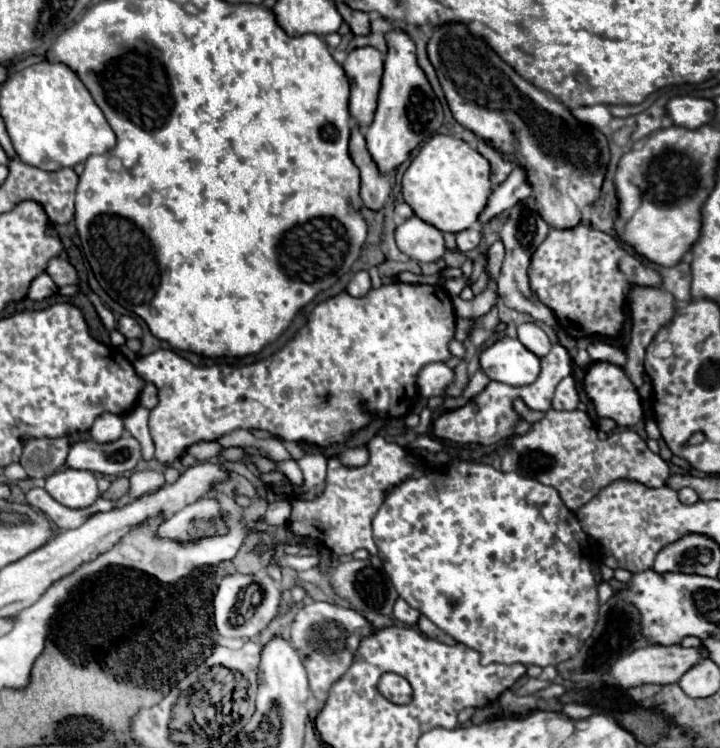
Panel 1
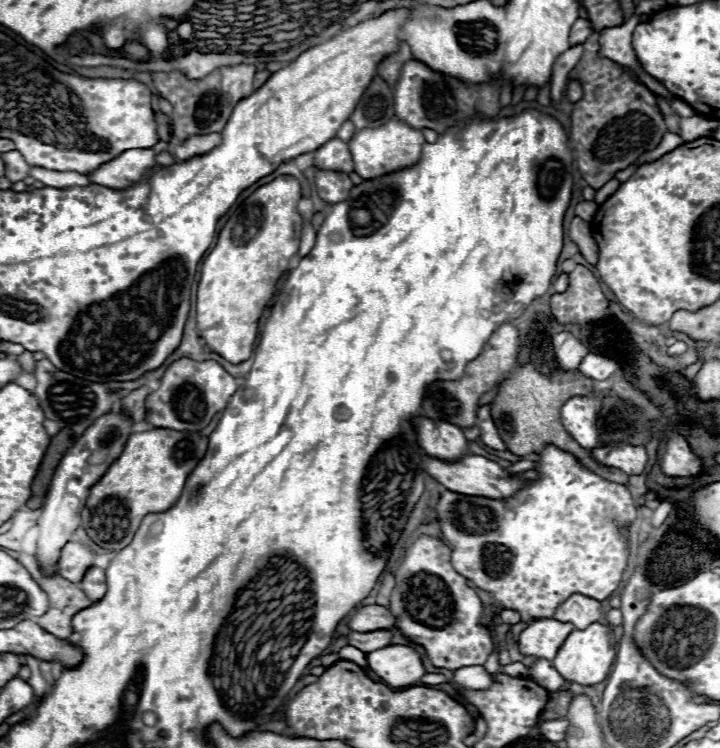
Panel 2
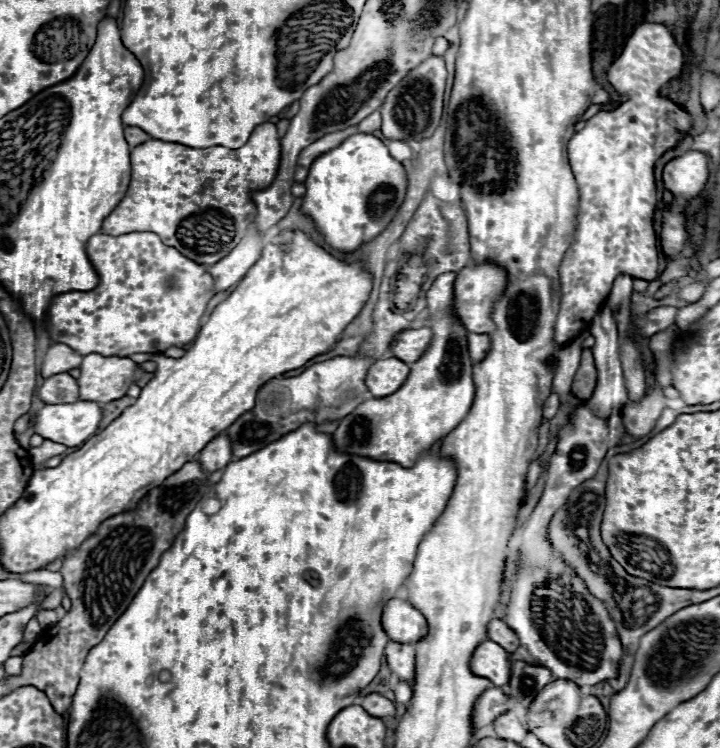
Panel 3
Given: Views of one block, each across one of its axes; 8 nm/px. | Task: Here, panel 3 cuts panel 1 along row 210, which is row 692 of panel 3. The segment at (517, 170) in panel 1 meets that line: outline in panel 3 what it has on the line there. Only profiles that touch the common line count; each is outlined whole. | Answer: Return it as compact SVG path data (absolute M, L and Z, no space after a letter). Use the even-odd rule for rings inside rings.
M488 688L480 694L476 706L474 706L474 730L478 732L484 726L490 726L494 718L504 714L514 706L514 698L504 694L500 688Z

